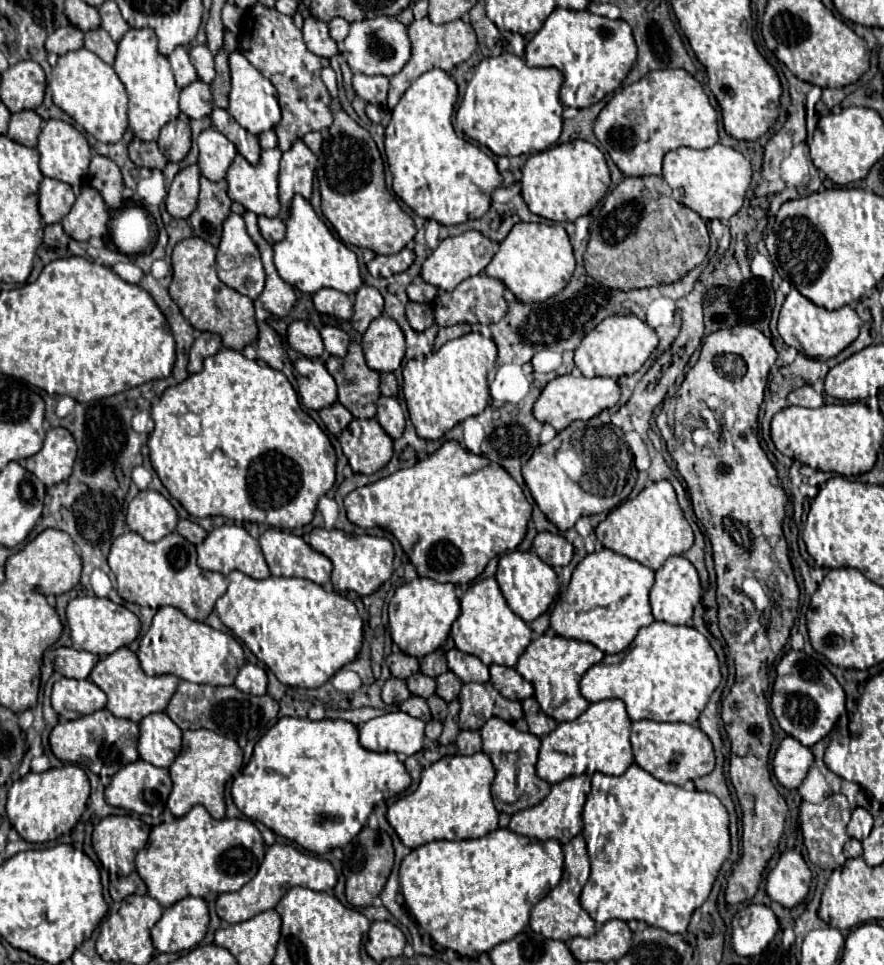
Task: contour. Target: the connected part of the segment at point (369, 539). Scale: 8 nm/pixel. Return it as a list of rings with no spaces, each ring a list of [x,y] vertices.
[[[313,528],[313,532],[309,534],[311,540],[311,548],[315,548],[317,552],[325,554],[331,562],[333,562],[333,574],[331,574],[331,582],[335,586],[337,592],[347,592],[347,590],[355,590],[359,596],[367,596],[373,594],[379,584],[387,582],[393,574],[393,544],[387,538],[379,538],[379,536],[369,536],[369,534],[345,534],[343,530],[325,530],[325,528]]]

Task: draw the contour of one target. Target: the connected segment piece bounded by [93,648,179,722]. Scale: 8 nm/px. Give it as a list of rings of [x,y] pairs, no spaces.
[[[119,648],[117,652],[101,658],[97,666],[93,668],[93,682],[107,694],[107,708],[117,718],[127,718],[133,722],[139,722],[147,714],[163,712],[169,704],[169,698],[173,696],[179,678],[173,674],[163,676],[147,676],[141,670],[139,658],[129,648]]]

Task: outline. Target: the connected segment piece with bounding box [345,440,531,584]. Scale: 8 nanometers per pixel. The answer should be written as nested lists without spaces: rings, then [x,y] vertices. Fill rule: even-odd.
[[[447,440],[439,450],[411,468],[397,470],[375,484],[355,488],[347,494],[345,508],[347,518],[353,524],[361,528],[381,526],[389,530],[415,564],[419,576],[453,584],[467,584],[475,580],[493,556],[515,550],[523,540],[531,518],[531,504],[527,502],[521,486],[509,478],[501,466],[489,462],[485,456],[479,458],[477,454],[465,450],[457,440]]]

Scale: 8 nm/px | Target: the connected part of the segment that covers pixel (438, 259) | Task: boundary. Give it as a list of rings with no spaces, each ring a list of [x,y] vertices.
[[[467,230],[467,232],[459,234],[459,236],[451,236],[451,238],[441,240],[441,244],[433,250],[433,254],[423,262],[421,278],[425,282],[441,288],[441,290],[451,292],[465,278],[483,272],[493,256],[495,256],[493,242],[487,236],[483,236],[481,232],[477,232],[477,230]]]

